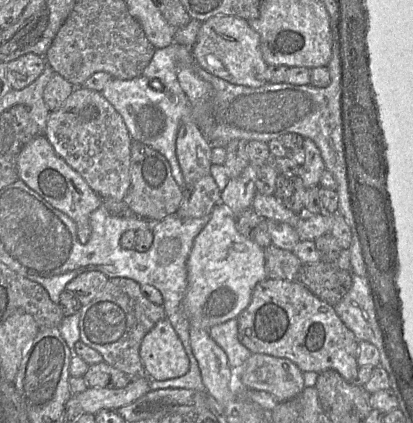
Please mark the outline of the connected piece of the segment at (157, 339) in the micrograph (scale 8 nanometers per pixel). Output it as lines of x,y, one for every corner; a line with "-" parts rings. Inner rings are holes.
167,318
158,321
144,336
139,354
151,380
177,378
189,370
187,353

